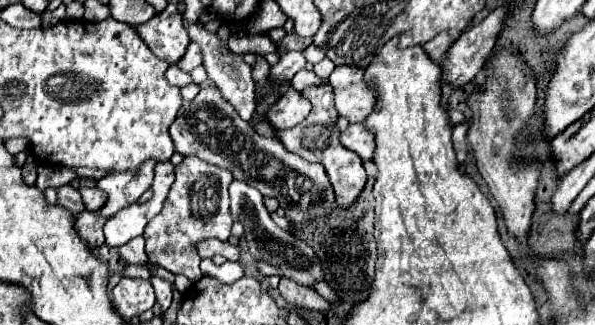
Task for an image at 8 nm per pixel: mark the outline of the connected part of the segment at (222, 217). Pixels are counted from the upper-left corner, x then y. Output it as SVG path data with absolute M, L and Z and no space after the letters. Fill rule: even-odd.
M185 157L175 167L175 181L163 203L161 213L149 221L145 227L145 251L151 263L175 273L185 275L189 281L199 281L203 277L199 269L199 257L193 249L197 241L215 237L229 239L231 235L231 213L229 213L229 185L233 177L227 169L209 165L197 157Z

